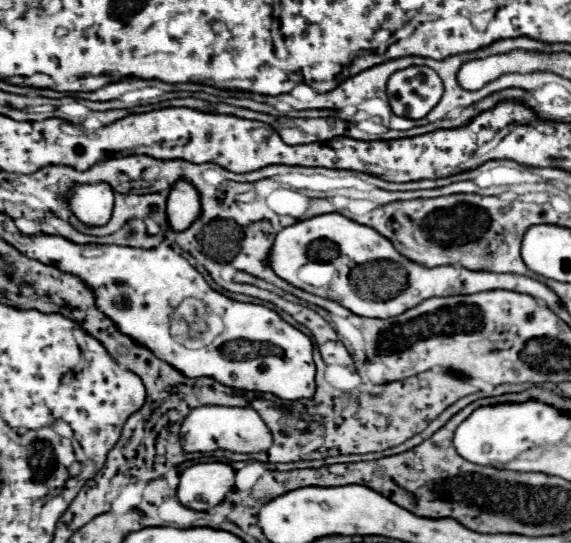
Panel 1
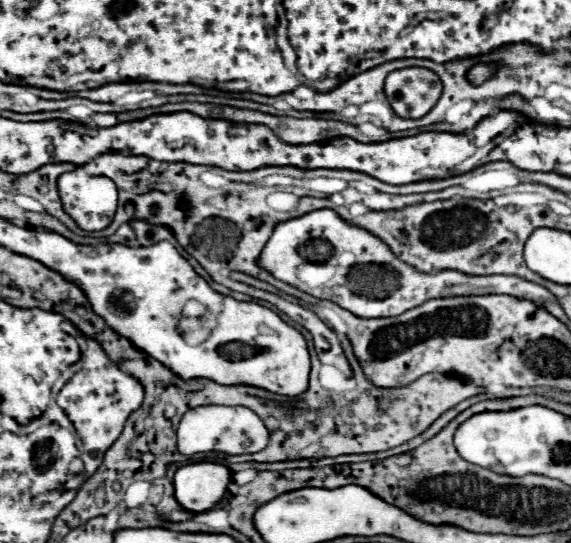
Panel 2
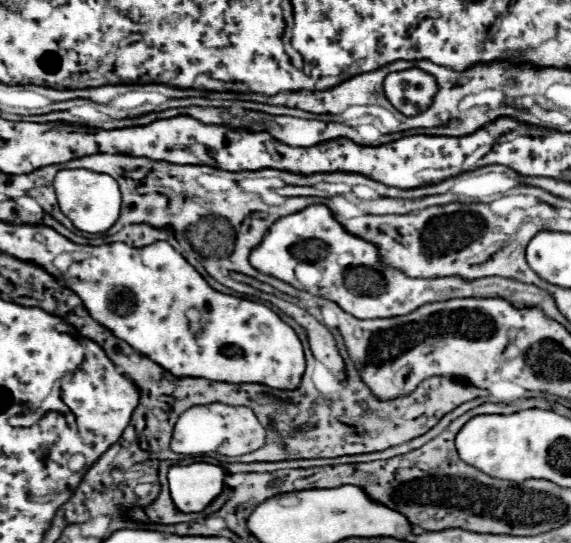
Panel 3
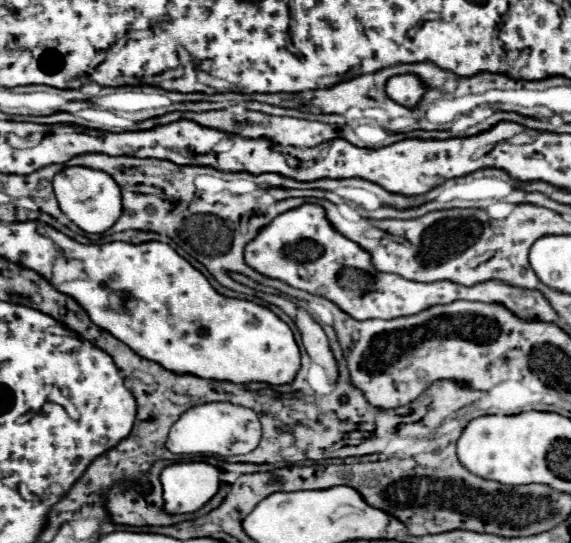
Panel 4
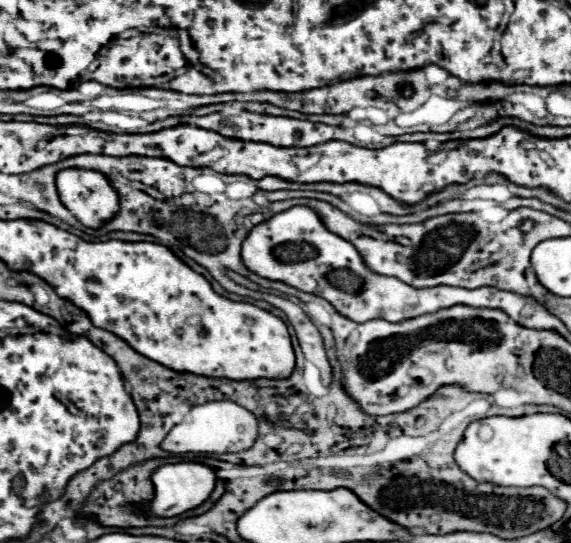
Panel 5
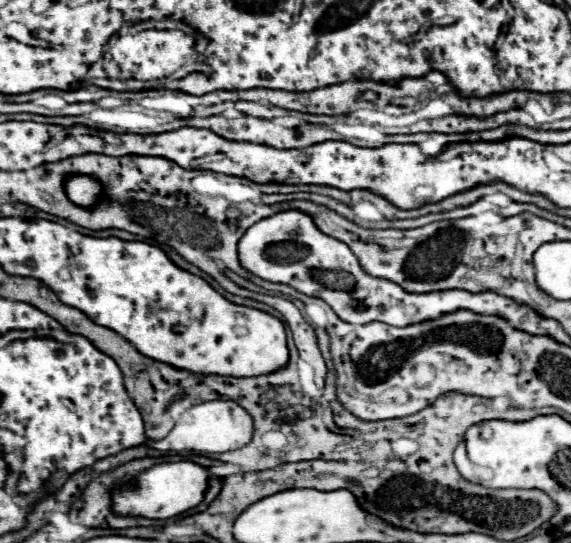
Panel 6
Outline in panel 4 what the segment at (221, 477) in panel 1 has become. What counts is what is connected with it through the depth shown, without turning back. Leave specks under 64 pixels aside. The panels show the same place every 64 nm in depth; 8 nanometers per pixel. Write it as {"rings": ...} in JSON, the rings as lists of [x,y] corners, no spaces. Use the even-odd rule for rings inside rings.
{"rings":[[[206,462],[170,464],[162,472],[164,510],[186,514],[200,510],[220,488],[220,470]]]}

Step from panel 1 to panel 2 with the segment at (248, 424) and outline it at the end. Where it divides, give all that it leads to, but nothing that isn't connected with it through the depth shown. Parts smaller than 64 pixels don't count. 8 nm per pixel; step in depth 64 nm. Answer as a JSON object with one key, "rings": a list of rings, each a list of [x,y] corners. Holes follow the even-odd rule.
{"rings":[[[198,406],[188,410],[180,420],[178,450],[180,454],[198,454],[198,452],[226,452],[226,454],[252,454],[268,446],[270,432],[264,422],[244,406]]]}

